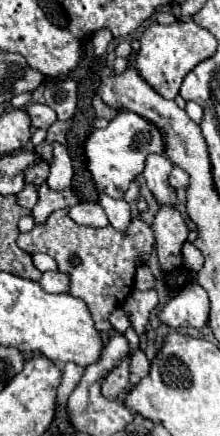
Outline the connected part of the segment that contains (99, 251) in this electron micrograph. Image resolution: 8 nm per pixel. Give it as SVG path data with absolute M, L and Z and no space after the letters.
M54 211L46 225L34 225L30 233L20 233L18 247L26 253L48 253L58 263L58 271L68 275L68 293L82 299L92 315L94 327L98 331L110 331L108 315L112 309L120 307L134 289L136 259L148 259L154 245L152 227L144 221L132 221L128 235L118 233L112 225L104 229L92 229L74 223L66 211Z

